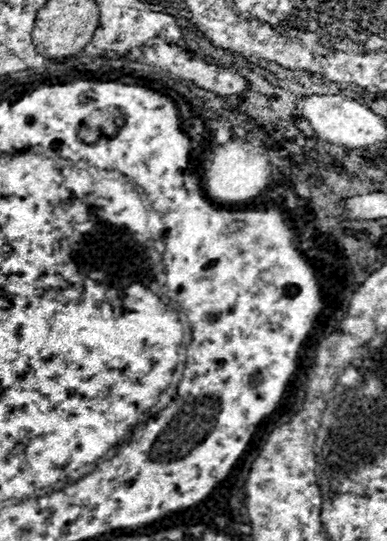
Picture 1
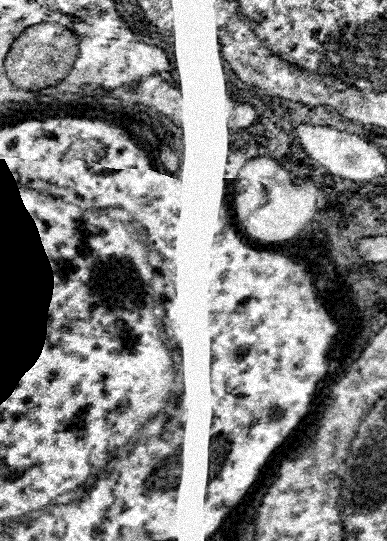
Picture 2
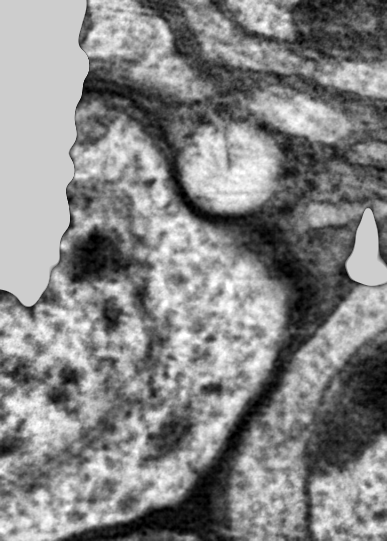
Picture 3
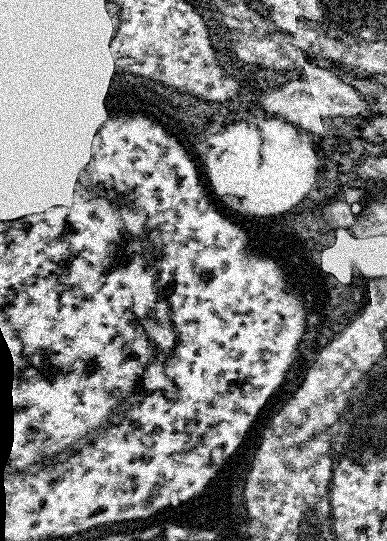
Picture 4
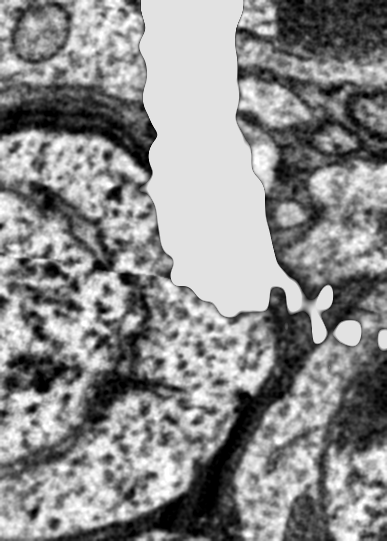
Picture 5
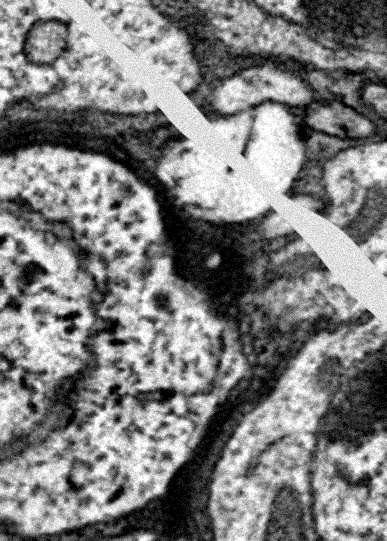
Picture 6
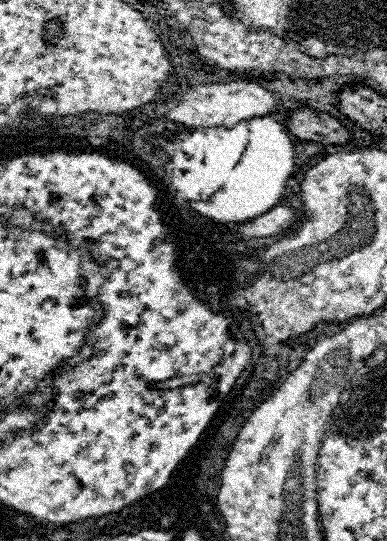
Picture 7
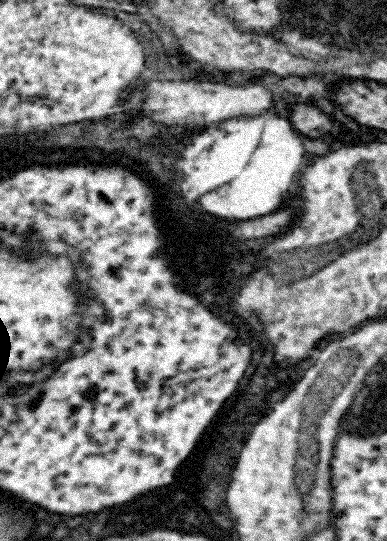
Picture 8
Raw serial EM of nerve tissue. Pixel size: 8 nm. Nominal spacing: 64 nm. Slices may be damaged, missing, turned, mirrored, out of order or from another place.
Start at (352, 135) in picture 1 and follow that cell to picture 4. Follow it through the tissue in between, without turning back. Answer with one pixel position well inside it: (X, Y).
(309, 105)

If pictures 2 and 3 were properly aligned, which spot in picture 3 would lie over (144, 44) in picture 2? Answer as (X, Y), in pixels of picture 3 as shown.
(146, 15)

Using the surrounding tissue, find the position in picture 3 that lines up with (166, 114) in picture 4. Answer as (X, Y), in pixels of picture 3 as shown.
(134, 118)

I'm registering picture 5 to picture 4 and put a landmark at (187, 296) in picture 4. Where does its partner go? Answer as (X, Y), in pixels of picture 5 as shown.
(173, 302)

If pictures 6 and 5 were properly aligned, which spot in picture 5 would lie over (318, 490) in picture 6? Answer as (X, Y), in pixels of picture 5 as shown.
(333, 490)

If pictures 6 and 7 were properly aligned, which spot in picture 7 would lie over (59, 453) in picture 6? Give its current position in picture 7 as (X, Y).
(64, 449)

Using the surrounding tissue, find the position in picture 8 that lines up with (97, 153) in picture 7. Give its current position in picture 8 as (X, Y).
(107, 152)

